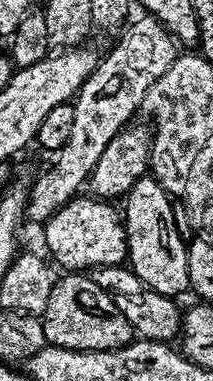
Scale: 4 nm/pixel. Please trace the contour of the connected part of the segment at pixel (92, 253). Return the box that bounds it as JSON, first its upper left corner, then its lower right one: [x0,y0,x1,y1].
[44,195,129,271]

